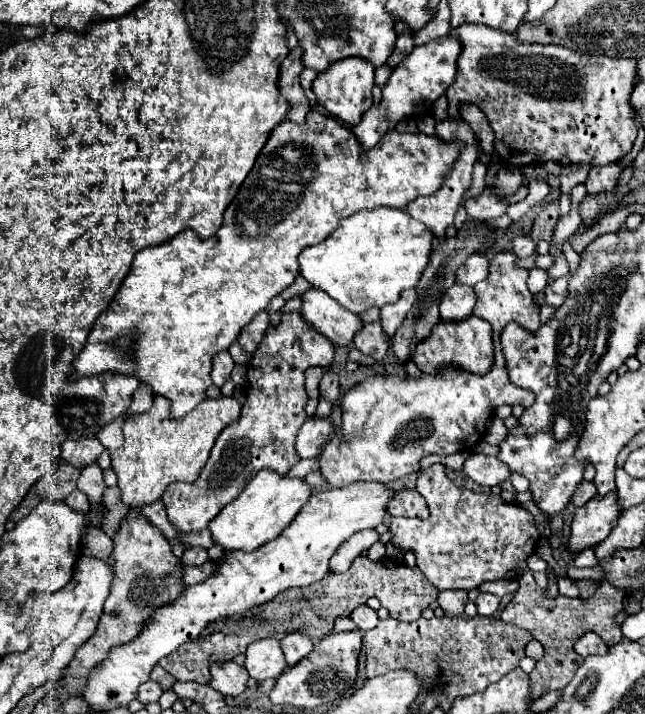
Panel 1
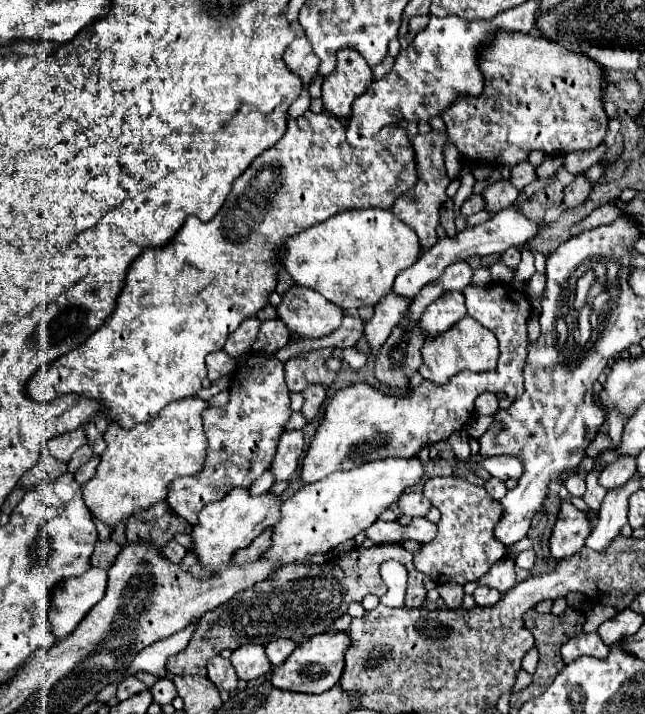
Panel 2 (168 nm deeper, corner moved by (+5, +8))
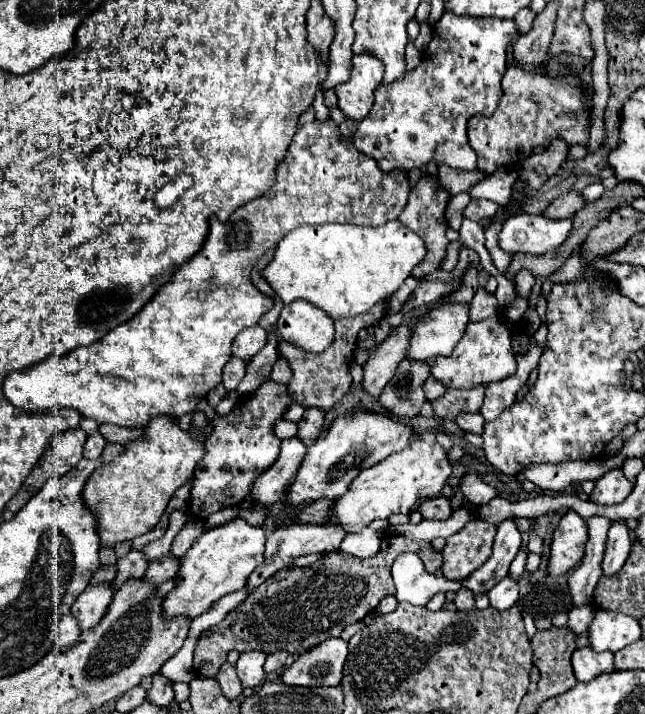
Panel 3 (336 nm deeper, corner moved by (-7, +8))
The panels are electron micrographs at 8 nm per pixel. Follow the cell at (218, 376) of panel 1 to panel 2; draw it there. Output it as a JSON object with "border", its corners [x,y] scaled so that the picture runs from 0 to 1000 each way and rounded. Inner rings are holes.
{"border":[[[332,492],[319,500],[319,514],[322,514],[322,531],[335,534],[363,517],[363,503],[353,500],[353,494],[347,492]]]}

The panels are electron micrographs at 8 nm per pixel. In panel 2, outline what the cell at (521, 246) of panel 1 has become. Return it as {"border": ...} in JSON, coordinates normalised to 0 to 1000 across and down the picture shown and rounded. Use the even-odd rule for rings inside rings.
{"border":[[[794,346],[794,349],[781,352],[781,357],[778,357],[778,368],[788,371],[788,377],[800,377],[803,368],[806,368],[806,349],[803,349],[803,346]]]}

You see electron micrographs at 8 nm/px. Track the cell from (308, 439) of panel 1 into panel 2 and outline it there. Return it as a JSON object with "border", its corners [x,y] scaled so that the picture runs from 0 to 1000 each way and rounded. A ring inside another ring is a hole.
{"border":[[[443,604],[434,612],[428,640],[419,651],[419,662],[428,674],[447,674],[459,660],[462,646],[471,634],[471,606],[468,604]]]}

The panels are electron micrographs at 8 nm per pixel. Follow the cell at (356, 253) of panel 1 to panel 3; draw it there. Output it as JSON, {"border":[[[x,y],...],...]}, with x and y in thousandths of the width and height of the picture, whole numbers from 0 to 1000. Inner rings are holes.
{"border":[[[605,310],[602,315],[589,315],[589,318],[558,318],[558,315],[527,315],[527,312],[509,312],[490,318],[471,315],[453,321],[453,326],[447,326],[431,340],[425,363],[406,380],[406,388],[419,396],[425,410],[442,427],[468,416],[502,433],[518,447],[552,444],[577,433],[583,424],[598,422],[611,408],[617,408],[617,402],[639,382],[639,377],[657,363],[657,357],[660,357],[657,338],[645,326],[639,326],[639,321],[620,315],[620,310]]]}

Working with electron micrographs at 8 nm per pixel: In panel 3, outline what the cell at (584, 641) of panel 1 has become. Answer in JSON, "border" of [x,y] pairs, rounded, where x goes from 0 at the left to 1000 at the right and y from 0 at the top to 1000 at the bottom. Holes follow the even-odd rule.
{"border":[[[902,906],[893,909],[887,917],[887,934],[890,934],[890,945],[896,954],[915,954],[921,951],[927,943],[936,940],[952,940],[952,926],[949,926],[952,915],[918,915],[918,909]]]}

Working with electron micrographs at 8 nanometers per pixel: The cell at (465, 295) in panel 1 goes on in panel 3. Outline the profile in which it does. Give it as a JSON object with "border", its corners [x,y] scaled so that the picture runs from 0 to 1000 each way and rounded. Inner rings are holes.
{"border":[[[691,424],[664,436],[642,461],[633,500],[660,506],[679,497],[698,497],[729,450],[726,436],[726,424]]]}

